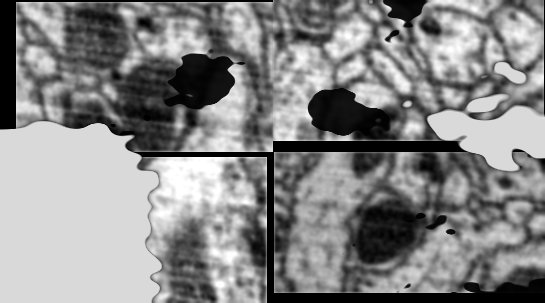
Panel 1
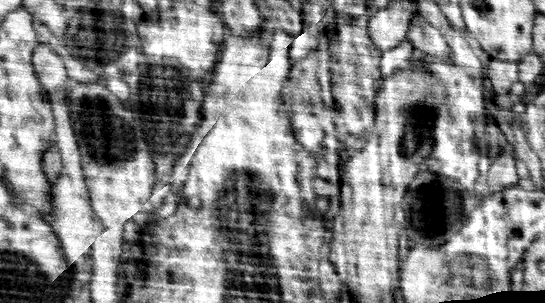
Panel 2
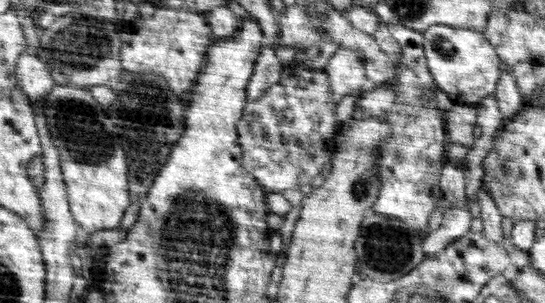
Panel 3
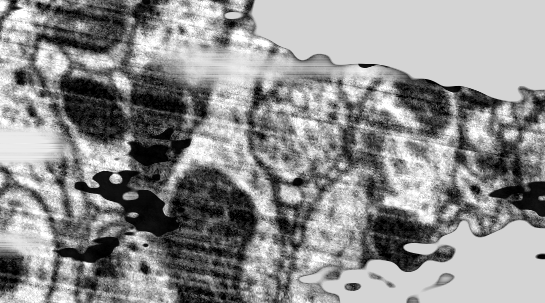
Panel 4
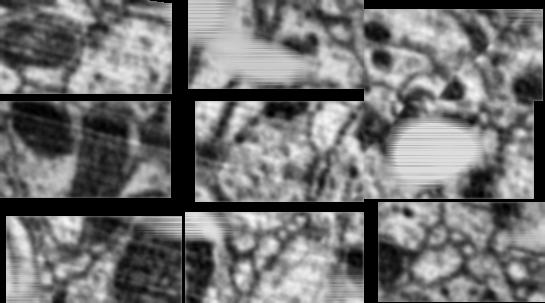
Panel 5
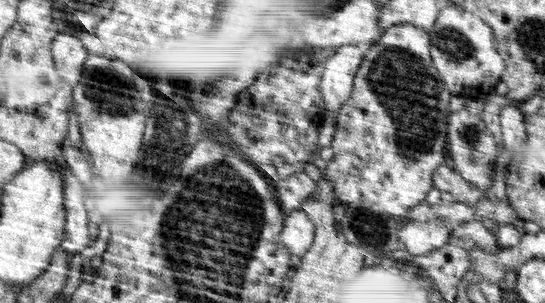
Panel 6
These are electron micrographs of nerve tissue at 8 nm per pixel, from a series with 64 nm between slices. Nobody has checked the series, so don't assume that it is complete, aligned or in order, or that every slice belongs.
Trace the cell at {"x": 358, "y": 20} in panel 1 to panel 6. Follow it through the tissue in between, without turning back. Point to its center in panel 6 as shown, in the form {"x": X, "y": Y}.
{"x": 340, "y": 70}

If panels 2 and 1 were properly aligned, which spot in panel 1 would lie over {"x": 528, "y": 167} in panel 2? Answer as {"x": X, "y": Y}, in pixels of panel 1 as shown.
{"x": 478, "y": 193}

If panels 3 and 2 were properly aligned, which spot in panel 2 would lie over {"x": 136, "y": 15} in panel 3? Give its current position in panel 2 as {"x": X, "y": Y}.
{"x": 150, "y": 7}

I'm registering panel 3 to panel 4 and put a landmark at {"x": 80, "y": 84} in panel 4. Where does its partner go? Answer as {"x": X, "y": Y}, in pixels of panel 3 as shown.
{"x": 63, "y": 102}

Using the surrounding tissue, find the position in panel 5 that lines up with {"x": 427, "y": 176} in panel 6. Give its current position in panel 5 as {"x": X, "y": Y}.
{"x": 434, "y": 209}

